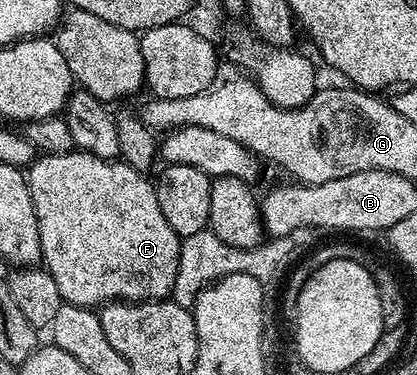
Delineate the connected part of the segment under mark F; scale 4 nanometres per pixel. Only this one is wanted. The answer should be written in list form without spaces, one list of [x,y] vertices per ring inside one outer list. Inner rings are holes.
[[[75,149],[59,155],[39,154],[25,172],[25,177],[26,184],[29,185],[32,193],[32,205],[36,209],[36,221],[40,229],[41,262],[44,264],[45,270],[49,271],[52,281],[56,281],[56,289],[60,289],[60,297],[63,303],[98,309],[115,301],[123,303],[162,301],[171,294],[177,275],[180,236],[174,232],[172,225],[168,225],[168,221],[164,221],[164,213],[160,213],[160,201],[156,201],[154,183],[151,180],[146,180],[147,176],[143,172],[132,169],[128,164],[121,161],[101,159],[87,151]]]

